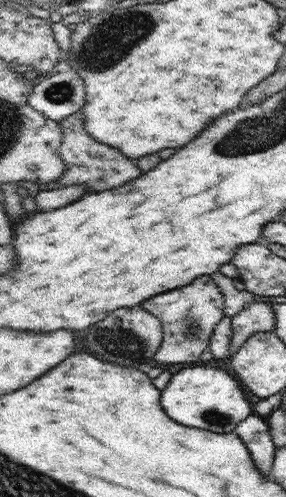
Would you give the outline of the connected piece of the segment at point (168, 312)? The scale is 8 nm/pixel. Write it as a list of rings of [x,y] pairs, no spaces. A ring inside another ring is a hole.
[[[212,276],[198,277],[194,283],[162,293],[142,303],[146,311],[158,317],[164,333],[164,343],[158,348],[154,360],[159,364],[178,364],[186,361],[198,361],[199,356],[208,349],[214,328],[225,316],[225,299],[212,279]]]

